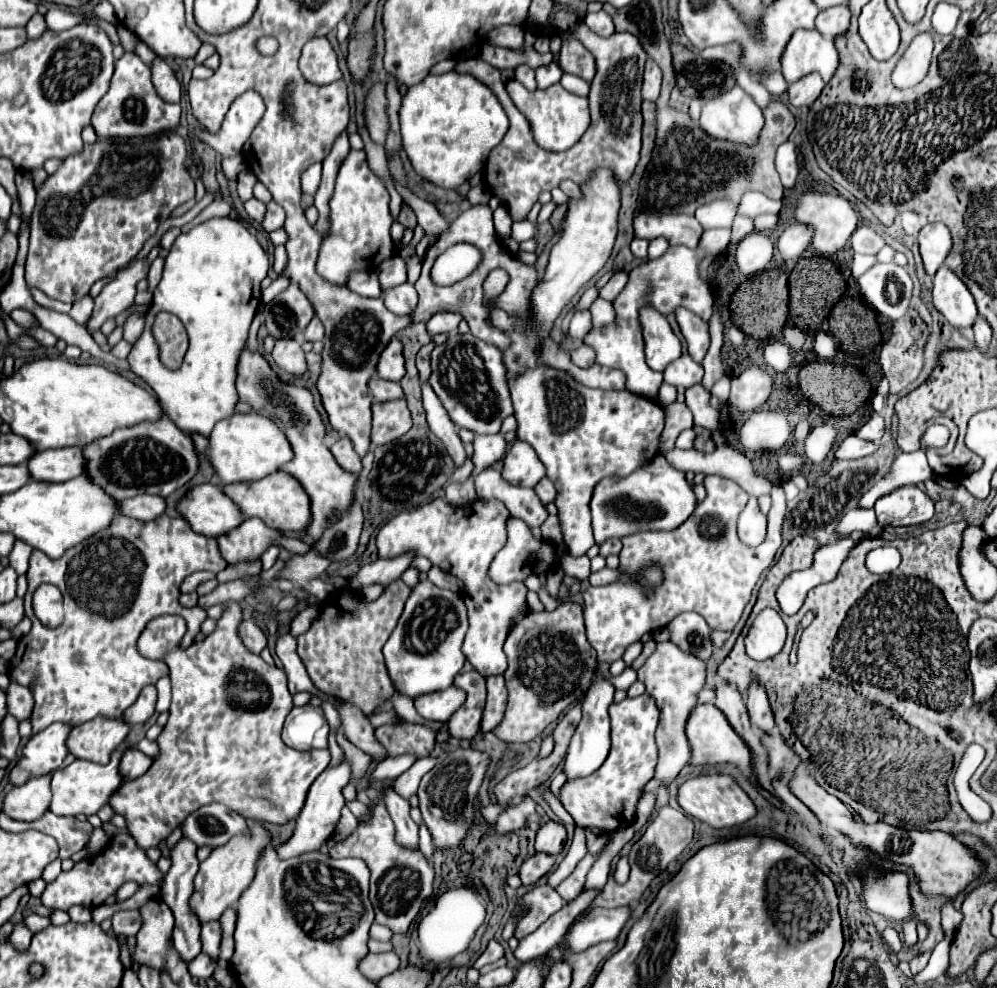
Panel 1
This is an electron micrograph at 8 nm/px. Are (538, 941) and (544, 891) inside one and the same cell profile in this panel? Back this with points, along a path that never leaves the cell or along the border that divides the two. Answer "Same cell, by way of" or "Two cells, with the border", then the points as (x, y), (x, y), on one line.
Two cells, with the border (519, 940), (537, 931), (542, 926), (542, 923), (545, 923), (552, 915), (555, 915), (564, 907), (565, 902)

